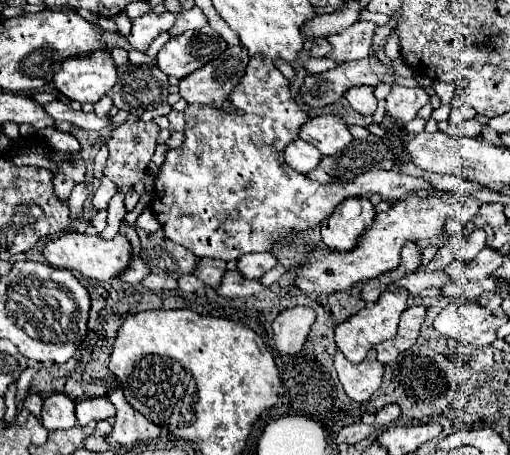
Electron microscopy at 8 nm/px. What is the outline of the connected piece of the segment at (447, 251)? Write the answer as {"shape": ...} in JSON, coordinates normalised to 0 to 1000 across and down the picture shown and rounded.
{"shape":[[[937,501],[918,519],[904,514],[880,519],[863,545],[837,591],[845,598],[867,596],[890,569],[925,571],[953,541],[953,512]]]}

